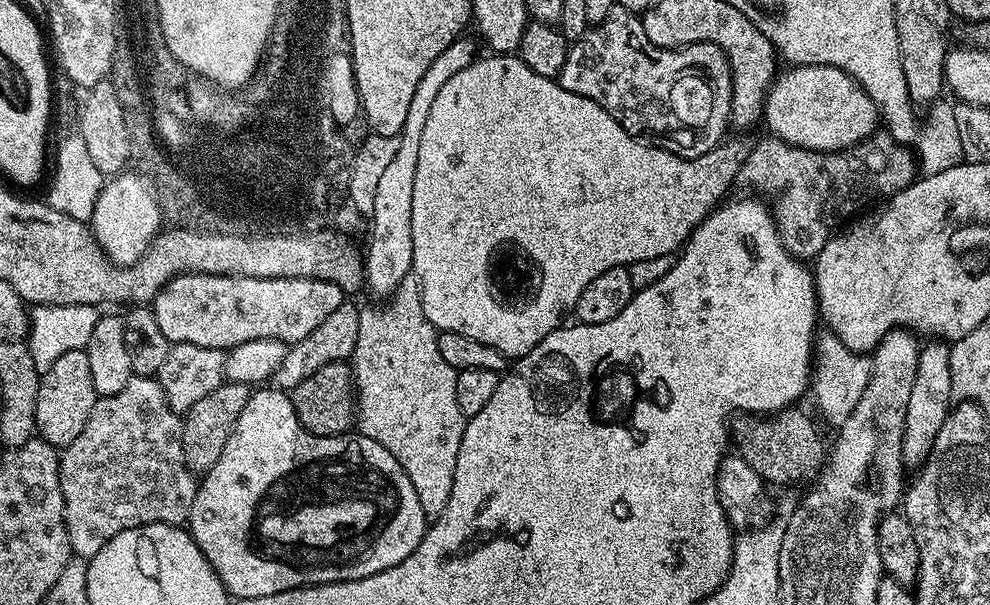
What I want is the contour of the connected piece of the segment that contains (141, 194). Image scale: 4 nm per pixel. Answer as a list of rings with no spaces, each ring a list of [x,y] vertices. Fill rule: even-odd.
[[[131,172],[111,177],[100,191],[90,227],[100,248],[115,264],[128,267],[154,243],[162,228],[163,214],[155,193]]]

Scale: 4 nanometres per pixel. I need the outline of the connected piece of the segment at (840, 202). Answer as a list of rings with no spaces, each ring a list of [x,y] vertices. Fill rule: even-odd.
[[[877,131],[841,152],[796,148],[775,138],[760,140],[749,147],[738,177],[739,183],[766,198],[776,218],[782,242],[791,256],[805,262],[815,261],[828,239],[845,221],[868,206],[863,204],[870,203],[872,196],[887,198],[917,179],[917,157],[911,151],[908,153],[894,137],[887,136],[892,134],[883,131]]]

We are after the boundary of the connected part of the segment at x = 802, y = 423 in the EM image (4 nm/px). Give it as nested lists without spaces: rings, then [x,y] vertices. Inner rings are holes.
[[[800,406],[785,408],[771,418],[760,414],[737,415],[730,424],[730,440],[735,451],[769,485],[815,481],[826,463],[826,444],[824,448],[815,422]]]

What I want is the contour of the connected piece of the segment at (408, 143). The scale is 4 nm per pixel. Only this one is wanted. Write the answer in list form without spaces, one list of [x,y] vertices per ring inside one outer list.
[[[461,34],[434,62],[430,62],[426,74],[422,74],[418,86],[406,113],[406,122],[400,131],[398,151],[394,159],[386,165],[386,171],[381,175],[378,187],[374,193],[374,210],[370,219],[372,229],[368,232],[368,249],[363,249],[364,257],[364,283],[367,291],[374,295],[387,298],[393,290],[400,285],[402,278],[412,272],[412,259],[414,258],[414,226],[410,226],[410,218],[414,218],[414,174],[418,171],[418,146],[422,142],[422,130],[426,127],[426,118],[434,103],[434,98],[454,74],[466,70],[478,59],[476,52],[477,41],[471,40],[468,34]]]

